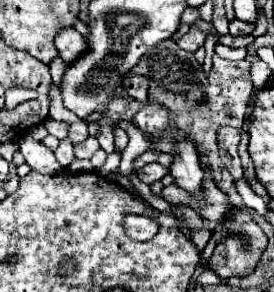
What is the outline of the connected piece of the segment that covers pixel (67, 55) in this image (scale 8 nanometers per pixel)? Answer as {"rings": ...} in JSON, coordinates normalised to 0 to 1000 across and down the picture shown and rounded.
{"rings":[[[241,96],[241,103],[212,110],[204,164],[219,178],[219,199],[241,219],[270,219],[263,205],[285,205],[285,192],[299,192],[299,178],[314,178],[314,130],[292,123],[292,110],[277,110],[270,96]]]}

